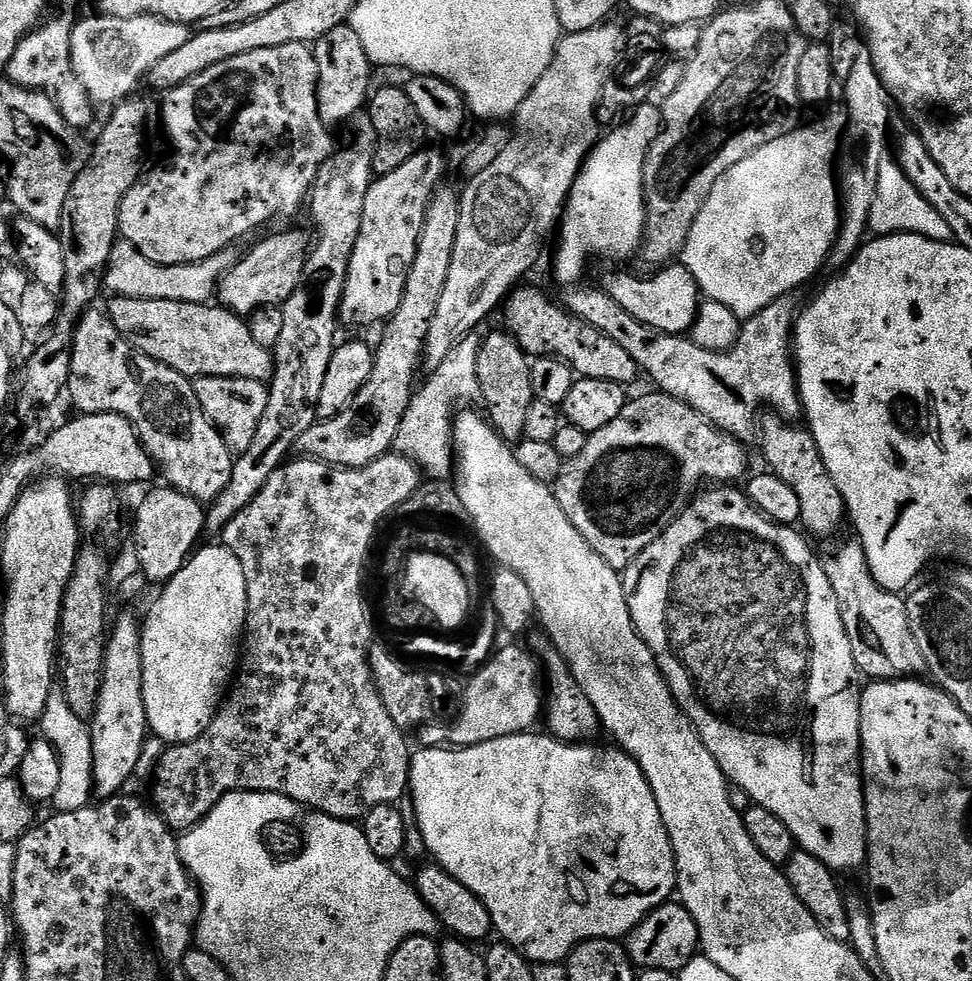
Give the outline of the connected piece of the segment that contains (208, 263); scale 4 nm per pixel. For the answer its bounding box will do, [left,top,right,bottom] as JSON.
[104,239,238,303]

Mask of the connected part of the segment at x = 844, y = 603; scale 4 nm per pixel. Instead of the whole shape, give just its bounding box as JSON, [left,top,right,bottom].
[822,538,928,682]

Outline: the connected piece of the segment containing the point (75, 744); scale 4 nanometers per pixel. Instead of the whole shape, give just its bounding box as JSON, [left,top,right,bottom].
[38,687,94,812]

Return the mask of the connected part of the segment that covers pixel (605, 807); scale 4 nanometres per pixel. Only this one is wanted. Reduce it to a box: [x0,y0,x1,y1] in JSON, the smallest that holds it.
[408,730,676,965]

